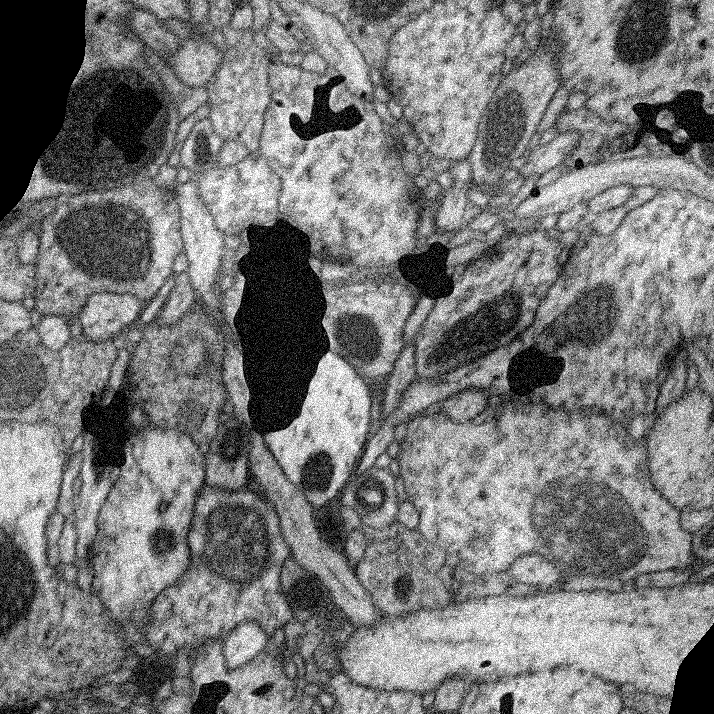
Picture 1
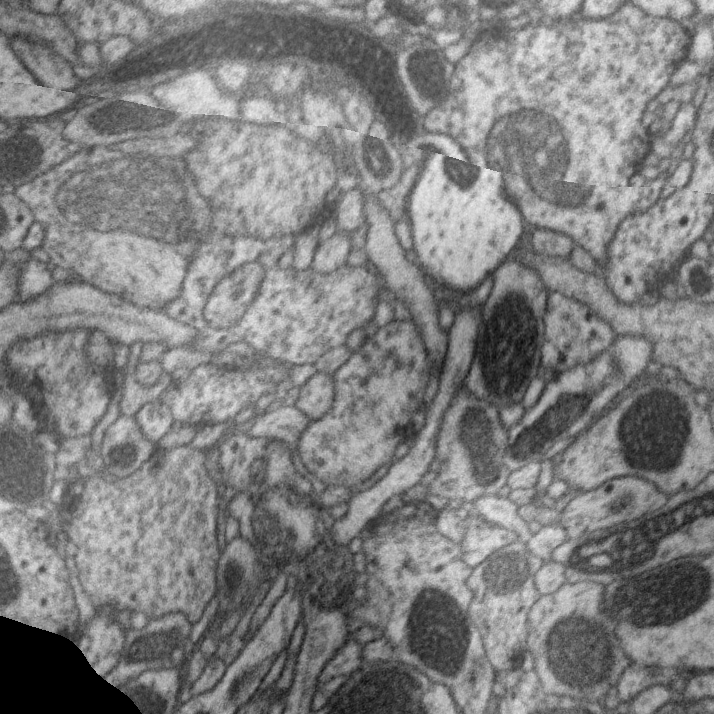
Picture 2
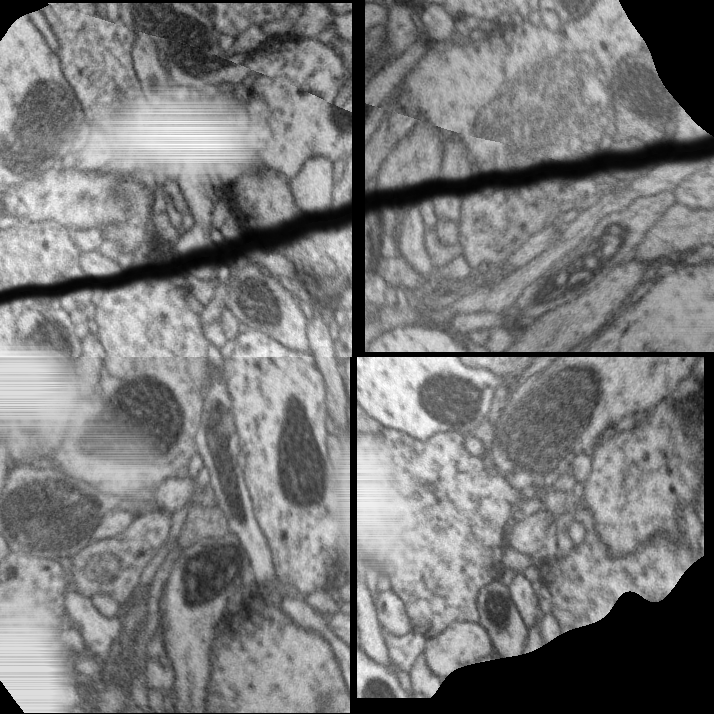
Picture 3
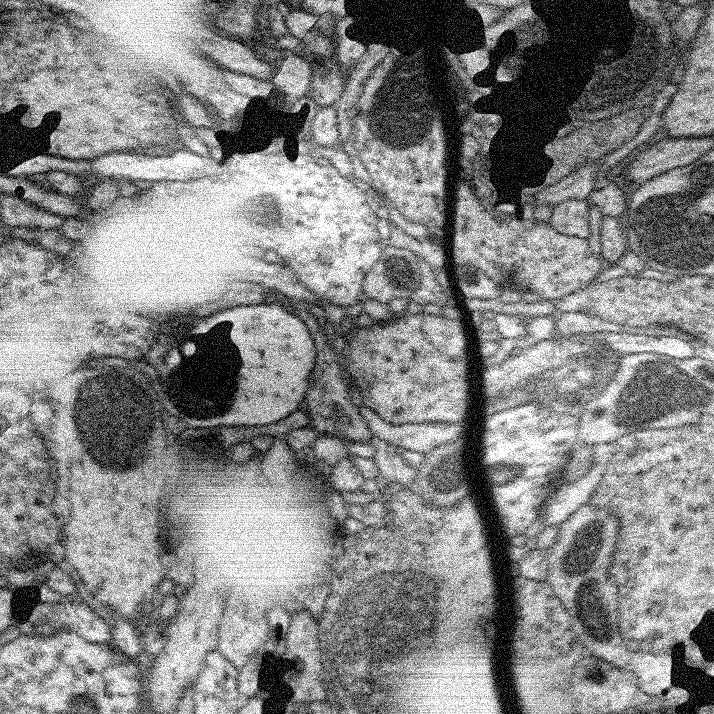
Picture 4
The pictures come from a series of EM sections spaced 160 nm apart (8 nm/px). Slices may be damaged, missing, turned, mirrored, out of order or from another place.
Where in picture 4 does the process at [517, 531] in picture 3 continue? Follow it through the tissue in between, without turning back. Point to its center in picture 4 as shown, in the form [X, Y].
[15, 407]

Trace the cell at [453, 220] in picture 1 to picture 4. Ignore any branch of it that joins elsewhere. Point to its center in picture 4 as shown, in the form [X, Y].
[421, 438]

